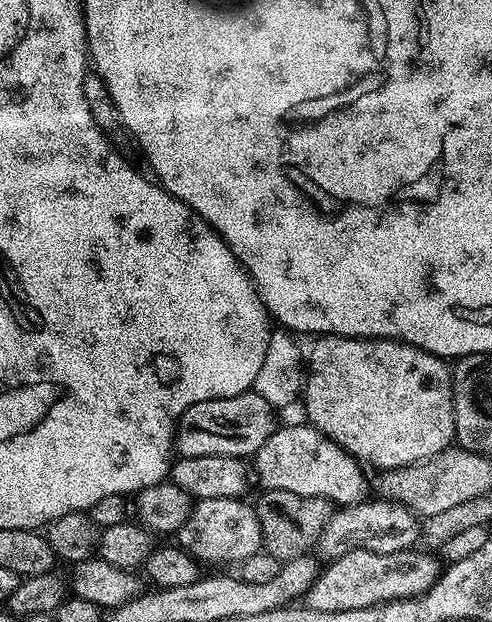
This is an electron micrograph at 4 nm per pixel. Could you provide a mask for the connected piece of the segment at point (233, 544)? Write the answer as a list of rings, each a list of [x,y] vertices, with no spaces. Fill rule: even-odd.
[[[234,496],[195,501],[190,518],[186,518],[186,522],[179,530],[179,547],[201,565],[239,566],[246,558],[250,558],[250,554],[261,551],[264,539],[258,526],[256,510],[249,501],[248,504],[246,501],[247,499]]]

